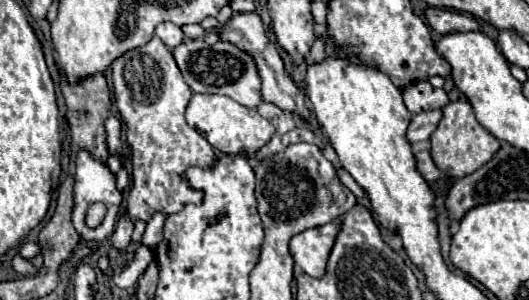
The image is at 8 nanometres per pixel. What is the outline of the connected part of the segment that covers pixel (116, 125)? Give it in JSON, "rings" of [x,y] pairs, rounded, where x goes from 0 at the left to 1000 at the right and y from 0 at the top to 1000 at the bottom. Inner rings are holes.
{"rings":[[[204,390],[200,403],[200,437],[204,437],[204,497],[208,510],[227,503],[231,490],[231,403],[223,390]]]}

